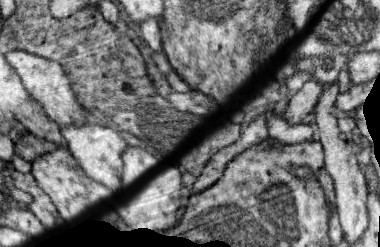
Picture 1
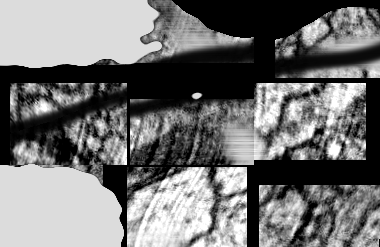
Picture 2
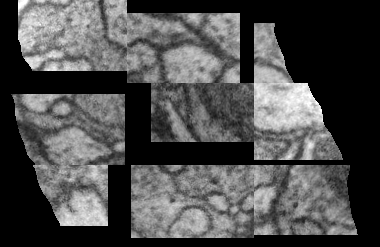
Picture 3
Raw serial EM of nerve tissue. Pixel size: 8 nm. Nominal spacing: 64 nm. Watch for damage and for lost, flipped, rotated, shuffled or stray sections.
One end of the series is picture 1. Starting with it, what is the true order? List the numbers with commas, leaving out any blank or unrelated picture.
1, 2, 3

